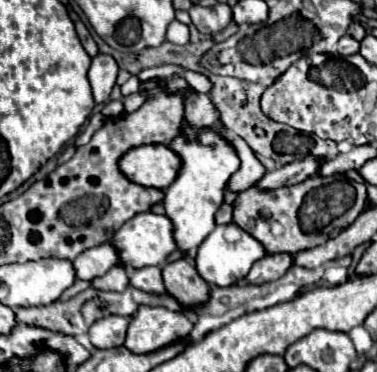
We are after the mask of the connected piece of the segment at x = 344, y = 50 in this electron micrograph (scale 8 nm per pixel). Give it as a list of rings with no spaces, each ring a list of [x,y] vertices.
[[[344,35],[344,37],[338,41],[338,53],[343,57],[358,53],[358,49],[360,49],[360,43],[358,43],[354,37],[350,37],[350,35]]]

